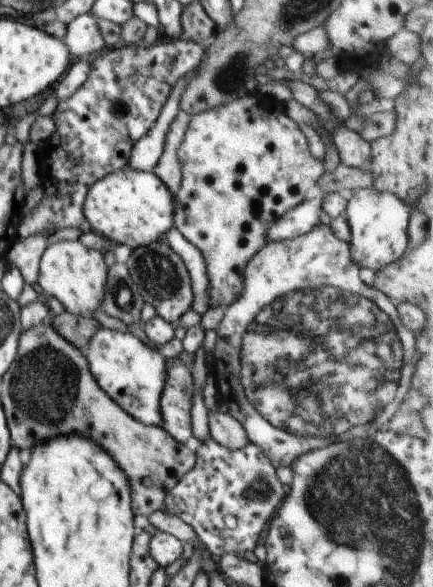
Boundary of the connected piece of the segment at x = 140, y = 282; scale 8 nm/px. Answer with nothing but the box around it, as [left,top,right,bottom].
[125,240,193,328]

